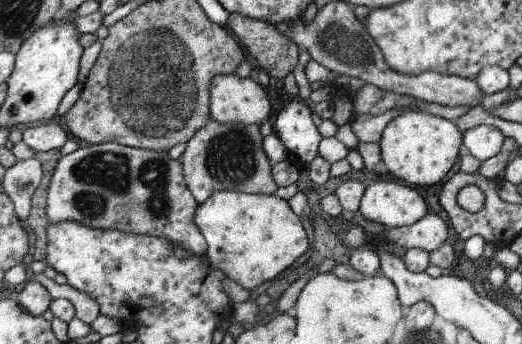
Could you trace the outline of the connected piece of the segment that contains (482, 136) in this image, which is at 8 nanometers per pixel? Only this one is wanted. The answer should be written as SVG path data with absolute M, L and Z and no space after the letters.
M479 125L463 134L463 150L480 160L488 160L502 150L503 132L493 125Z

